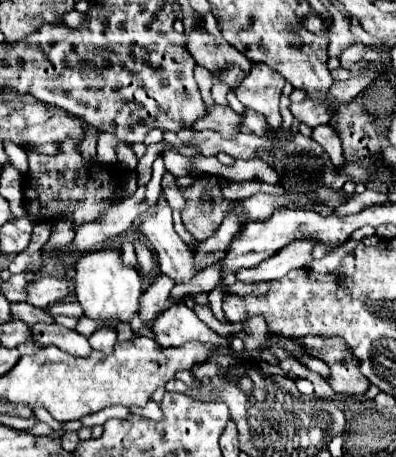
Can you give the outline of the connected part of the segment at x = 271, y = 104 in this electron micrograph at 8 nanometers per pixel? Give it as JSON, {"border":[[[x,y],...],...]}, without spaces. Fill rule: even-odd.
{"border":[[[257,63],[253,65],[253,71],[245,77],[245,81],[241,81],[241,85],[235,89],[235,95],[247,109],[253,109],[265,115],[267,123],[273,129],[279,129],[283,123],[283,117],[279,111],[283,85],[285,85],[285,79],[277,71],[273,71],[263,63]]]}

